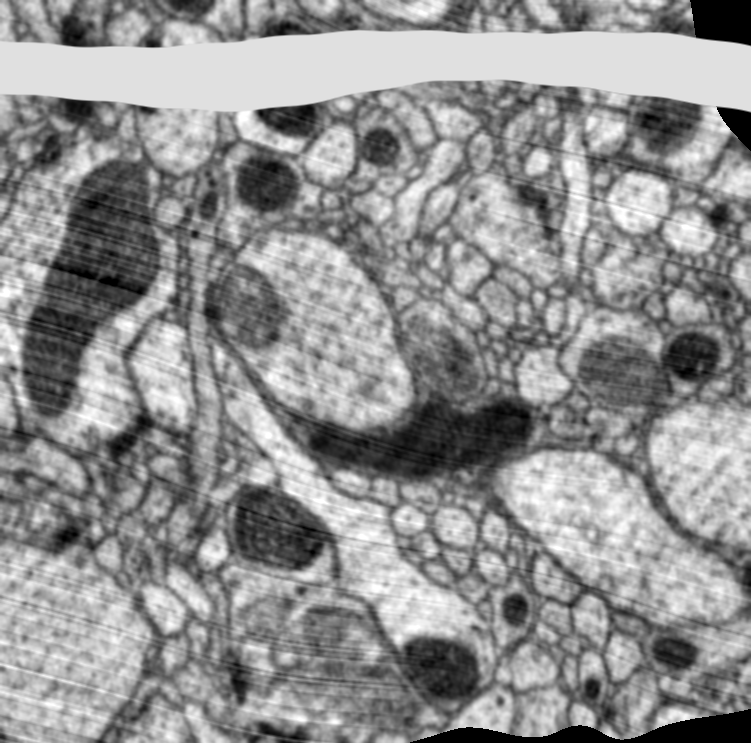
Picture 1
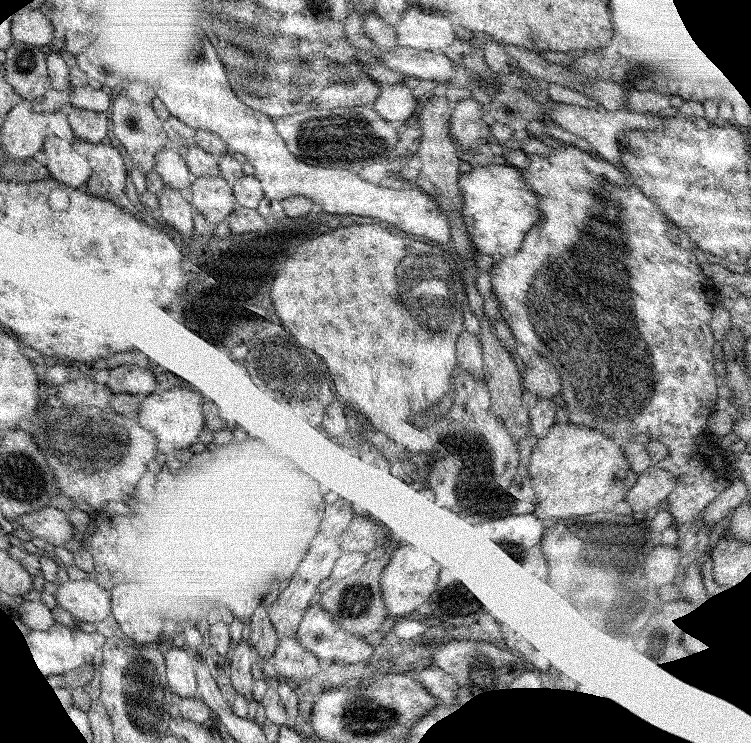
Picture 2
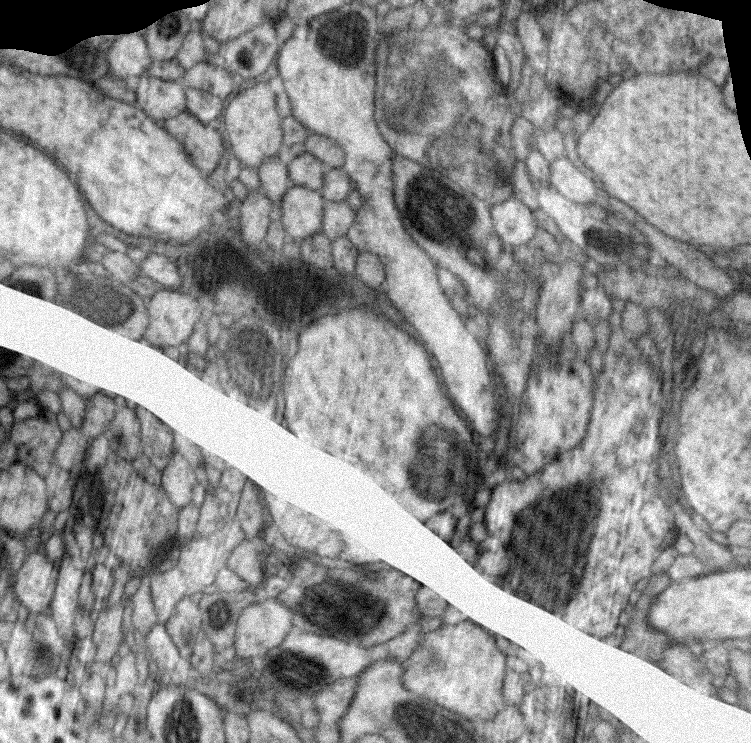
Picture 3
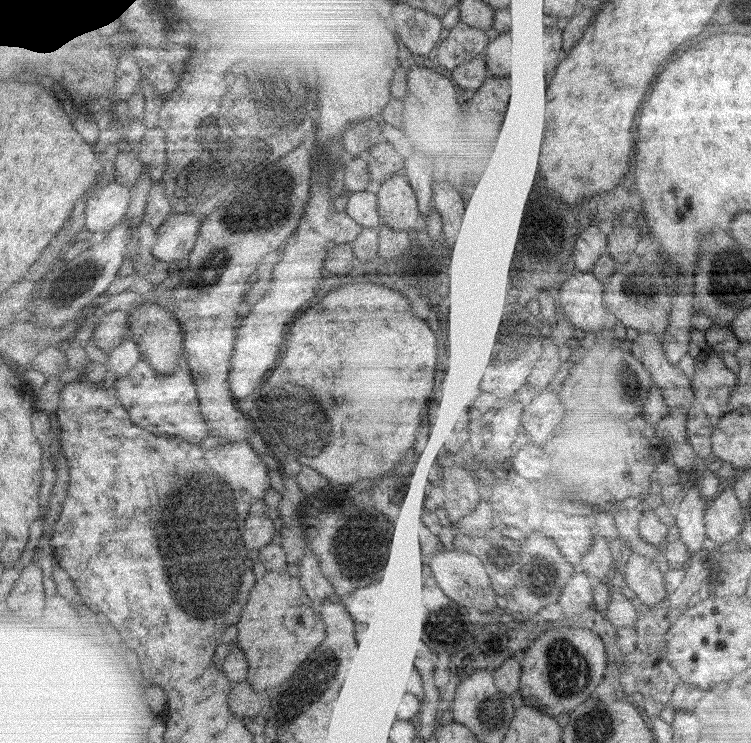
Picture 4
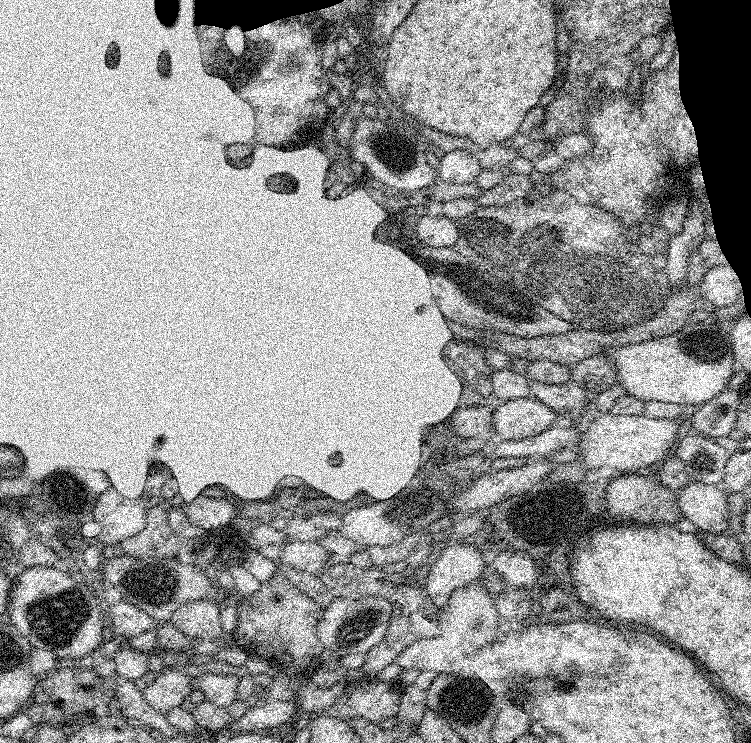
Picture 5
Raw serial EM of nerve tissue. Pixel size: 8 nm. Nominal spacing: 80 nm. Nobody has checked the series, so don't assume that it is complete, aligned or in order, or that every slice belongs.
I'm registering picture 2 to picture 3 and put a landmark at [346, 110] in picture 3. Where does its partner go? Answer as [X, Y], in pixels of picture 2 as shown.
[208, 94]

